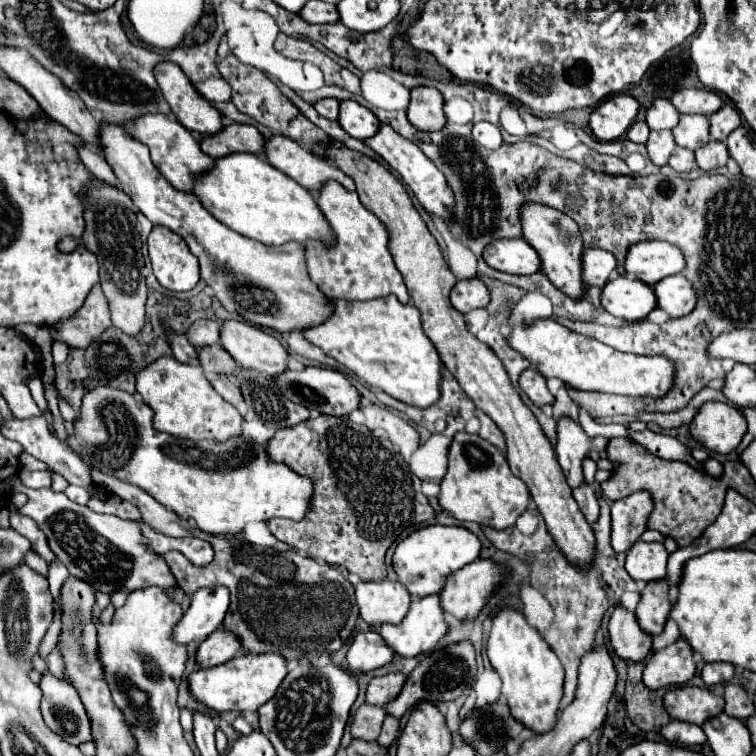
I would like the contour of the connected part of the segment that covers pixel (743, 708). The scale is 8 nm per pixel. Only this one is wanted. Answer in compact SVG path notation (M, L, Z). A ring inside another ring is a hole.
M725 683L723 685L723 699L725 699L725 709L723 713L727 713L729 717L737 717L741 721L745 721L749 715L755 713L755 705L753 705L753 699L745 693L743 687L739 685L731 685L731 683Z

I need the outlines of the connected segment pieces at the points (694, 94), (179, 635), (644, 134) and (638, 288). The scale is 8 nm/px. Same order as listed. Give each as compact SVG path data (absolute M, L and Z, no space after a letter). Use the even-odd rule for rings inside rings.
M681 89L669 101L679 113L707 115L707 117L723 105L721 97L709 89Z
M219 585L195 591L191 607L185 611L179 627L175 627L175 639L187 645L191 641L203 641L207 635L211 635L223 625L227 609L229 609L227 587Z
M637 121L637 123L633 123L633 127L629 129L627 137L629 137L633 143L645 143L647 137L649 137L649 131L651 131L651 129L647 127L647 123Z
M619 275L603 287L601 303L611 315L635 323L645 319L657 307L657 297L653 287Z

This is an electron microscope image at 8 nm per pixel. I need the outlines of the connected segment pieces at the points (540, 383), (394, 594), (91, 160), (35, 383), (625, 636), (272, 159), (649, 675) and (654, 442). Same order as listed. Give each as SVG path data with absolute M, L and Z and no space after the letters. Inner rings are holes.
M523 371L521 377L519 377L519 387L523 389L523 393L537 405L537 407L543 407L547 403L553 403L553 395L549 393L547 385L545 385L545 379L543 375L539 375L537 371Z
M361 581L355 585L359 613L369 625L399 623L411 605L407 587L399 581Z
M79 149L79 155L81 155L81 161L89 167L89 171L95 175L95 177L99 177L99 179L103 179L107 185L117 185L117 179L115 179L115 175L113 175L113 171L111 171L111 167L107 165L107 161L95 151L95 149Z
M35 375L35 377L29 377L27 379L27 387L29 387L29 391L31 391L31 397L35 399L35 403L39 405L39 409L41 411L45 411L47 409L47 401L45 401L45 397L43 397L43 383L41 383L41 379Z
M617 605L609 619L609 641L615 653L627 661L641 661L651 651L651 635L645 633L635 613Z
M273 135L267 141L265 157L275 169L283 171L315 195L319 195L323 183L327 181L337 181L347 191L355 191L355 183L351 177L343 175L343 171L339 171L333 163L327 163L323 157L303 149L297 141L289 137Z
M685 637L655 651L645 665L643 683L649 689L685 685L695 675L693 649Z
M629 431L633 441L639 443L641 447L645 447L649 453L653 453L655 457L659 459L675 459L675 461L685 461L689 465L693 465L695 469L703 471L701 463L695 461L691 455L689 455L689 447L683 445L681 441L677 441L675 437L669 437L669 435L663 435L663 433L653 433L653 431L643 431L643 433L635 433L635 431Z

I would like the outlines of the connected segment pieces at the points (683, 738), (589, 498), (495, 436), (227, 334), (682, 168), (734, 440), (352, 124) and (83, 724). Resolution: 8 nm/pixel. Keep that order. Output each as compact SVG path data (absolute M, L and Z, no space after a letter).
M669 721L667 725L661 727L661 735L677 745L703 745L705 743L705 735L703 729L699 725L687 725L683 721Z
M581 483L577 489L573 489L573 499L577 501L579 509L583 511L585 519L589 523L595 521L595 517L599 517L599 503L597 503L597 497L595 493L589 489L587 483Z
M477 411L477 417L479 417L479 421L481 421L481 431L479 431L479 435L503 451L503 449L505 449L505 437L503 437L501 429L499 429L499 427L491 421L491 417L487 417L483 411Z
M225 321L221 327L221 343L225 351L243 367L257 369L269 377L287 371L289 351L279 339L259 331L243 321Z
M675 147L673 155L669 157L669 167L679 171L679 173L687 173L695 167L695 155L693 151L687 151L687 149L681 149L681 147Z
M707 401L689 425L691 437L713 453L727 455L741 443L747 423L739 409L727 403Z
M341 101L339 123L351 137L361 139L361 141L375 135L381 127L379 119L369 109L355 101Z
M51 673L43 675L39 687L43 691L41 713L49 729L61 735L71 745L93 741L89 715L75 687L53 677Z

